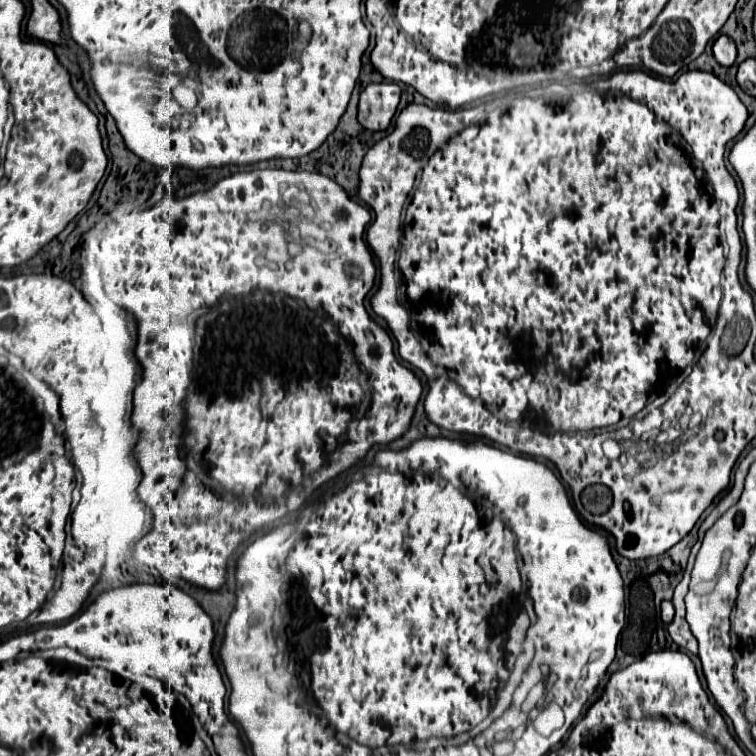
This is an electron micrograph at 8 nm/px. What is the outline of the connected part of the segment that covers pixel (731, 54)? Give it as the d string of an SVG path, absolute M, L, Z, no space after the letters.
M721 35L721 37L713 43L713 55L715 55L715 59L717 59L719 65L731 67L731 65L735 63L735 57L737 57L735 43L733 43L727 35Z

